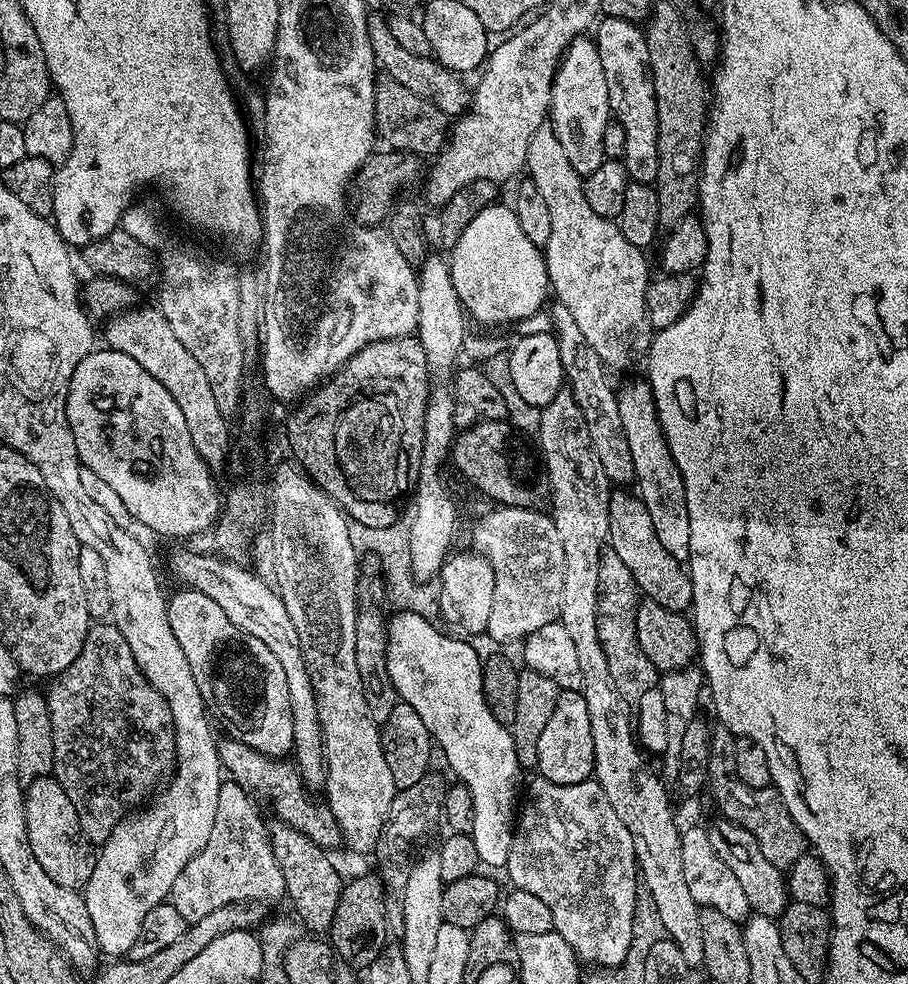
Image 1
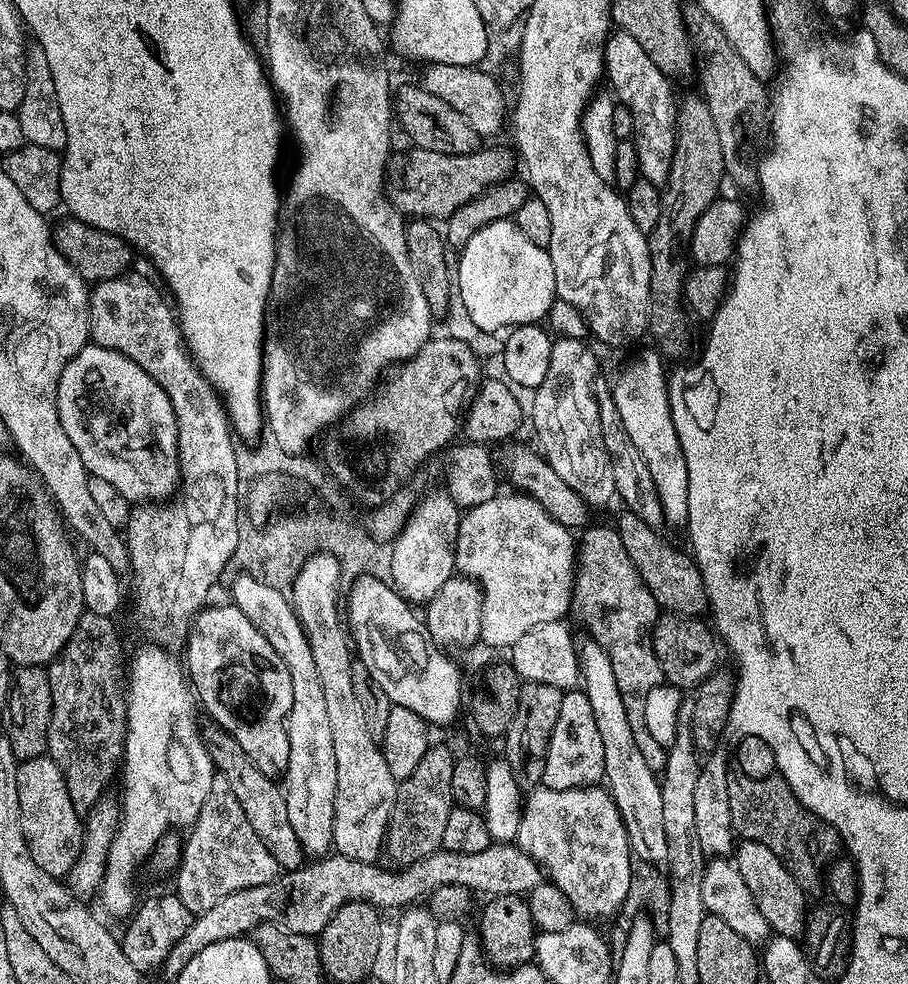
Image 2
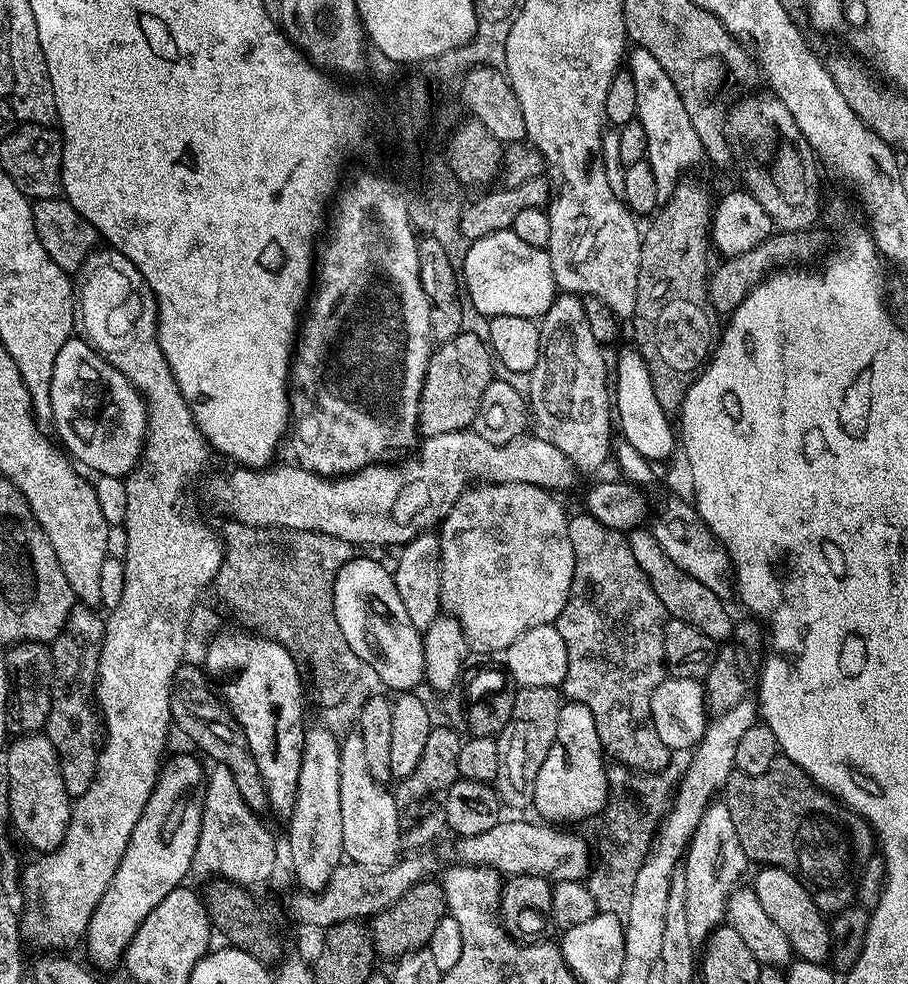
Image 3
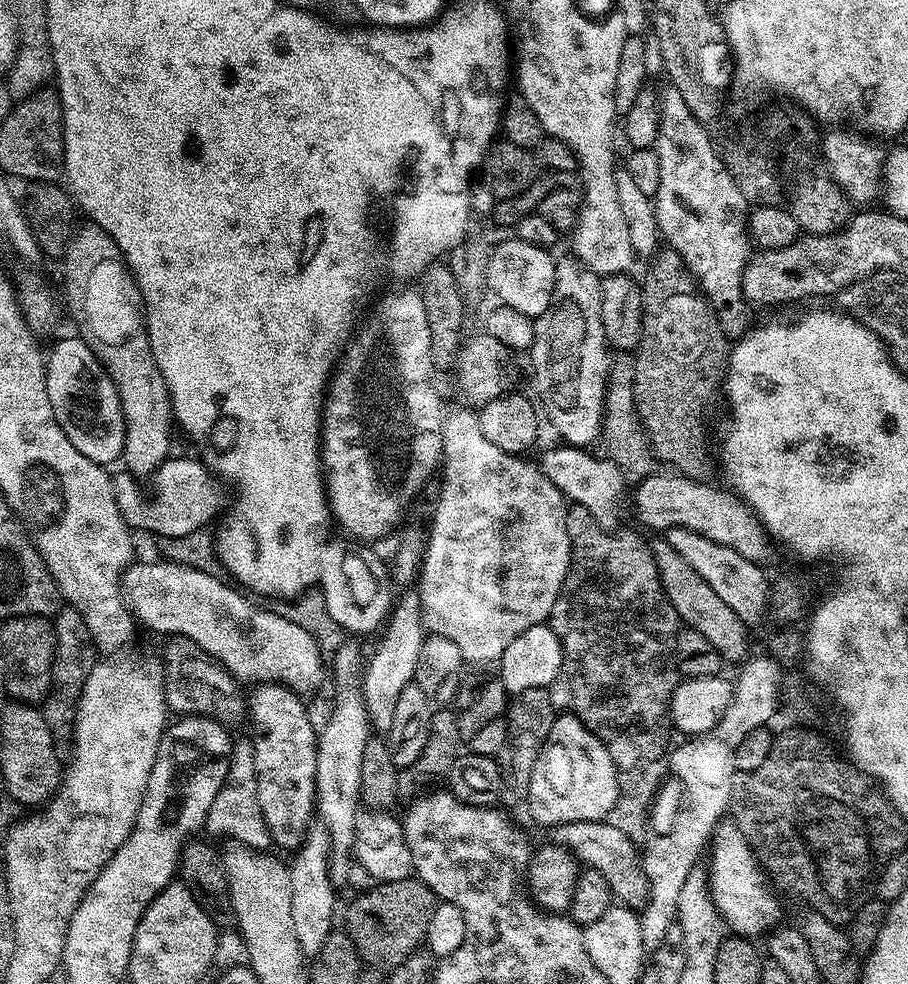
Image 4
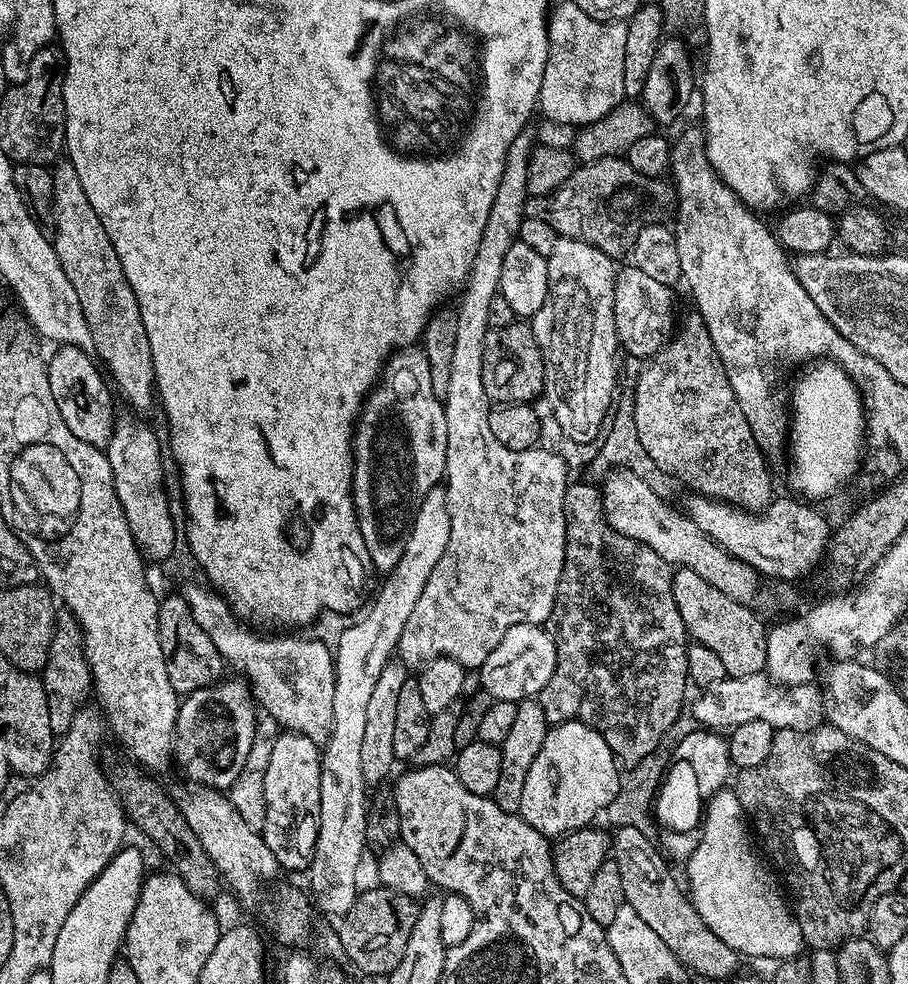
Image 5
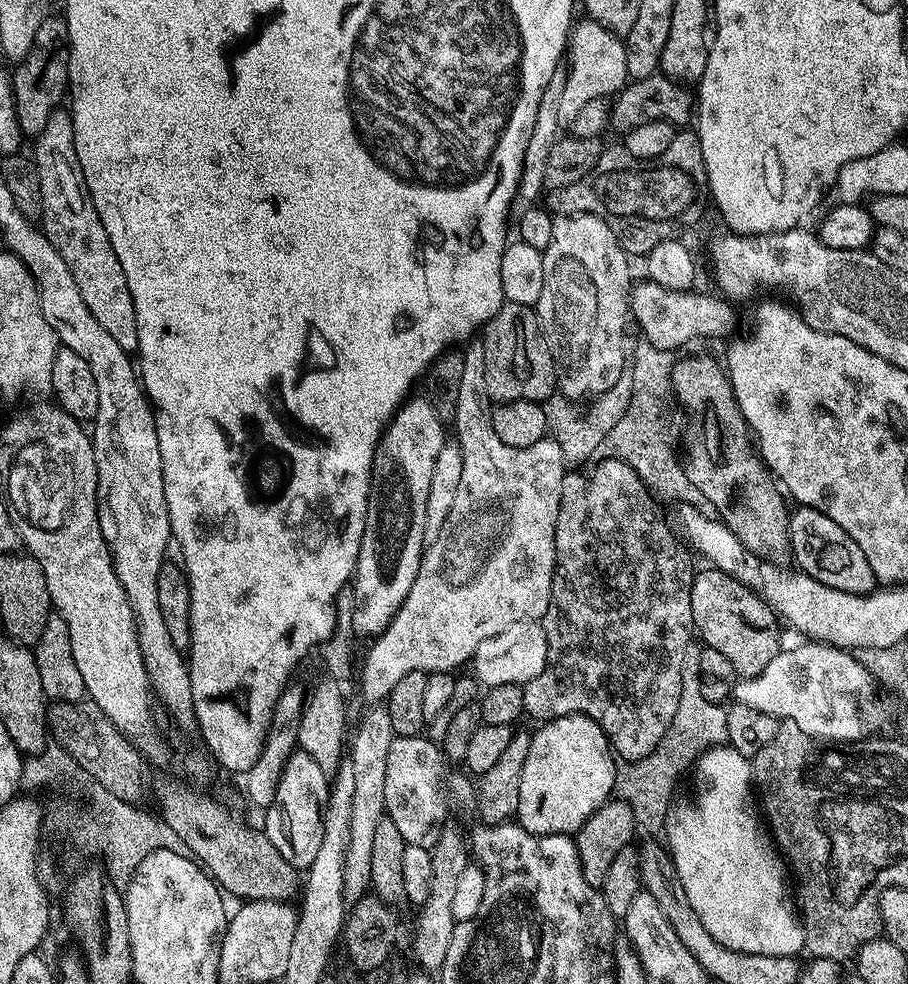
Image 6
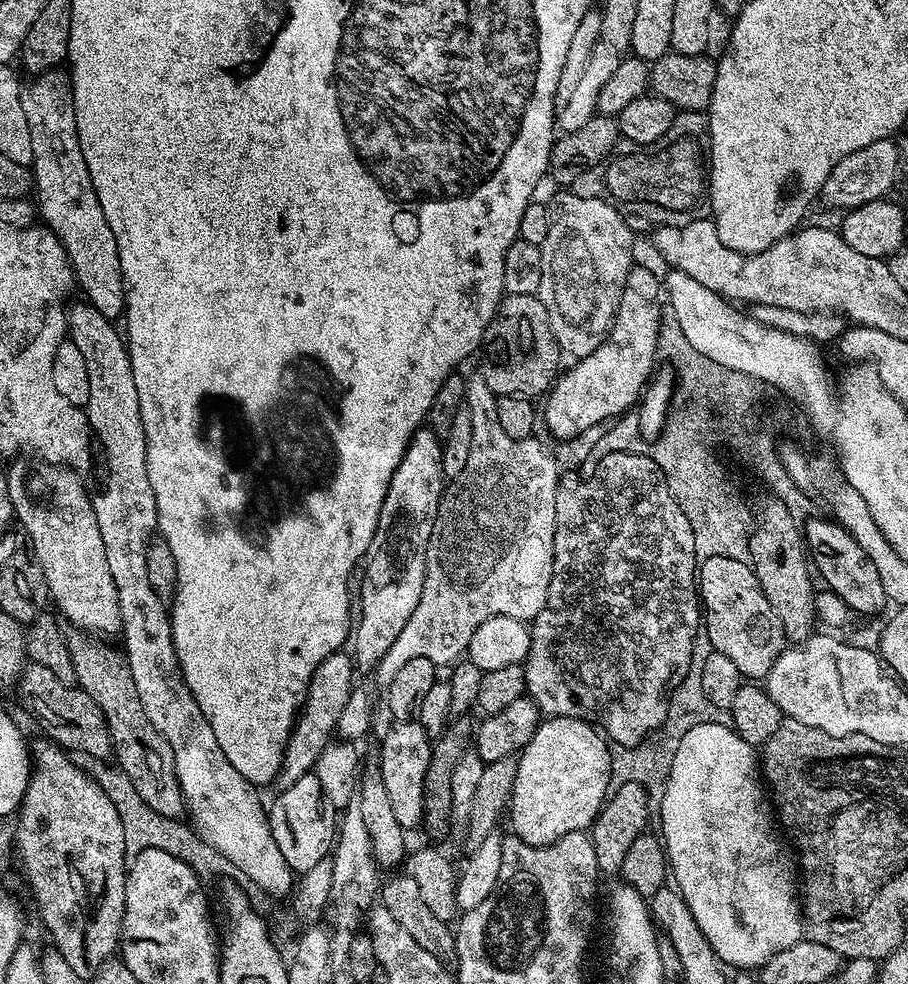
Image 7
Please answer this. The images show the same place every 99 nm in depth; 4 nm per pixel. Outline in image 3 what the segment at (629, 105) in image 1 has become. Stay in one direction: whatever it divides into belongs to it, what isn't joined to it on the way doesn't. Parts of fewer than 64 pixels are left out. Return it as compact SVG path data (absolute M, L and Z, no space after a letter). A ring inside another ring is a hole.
M633 47L626 56L626 71L634 82L634 90L638 90L638 110L636 117L642 130L646 130L646 146L648 164L654 170L654 178L658 182L661 197L667 198L676 189L678 181L687 168L695 166L699 160L705 159L702 142L698 142L698 134L690 122L690 114L686 114L686 106L682 106L682 98L678 98L678 90L662 70L658 58L650 54L650 50Z

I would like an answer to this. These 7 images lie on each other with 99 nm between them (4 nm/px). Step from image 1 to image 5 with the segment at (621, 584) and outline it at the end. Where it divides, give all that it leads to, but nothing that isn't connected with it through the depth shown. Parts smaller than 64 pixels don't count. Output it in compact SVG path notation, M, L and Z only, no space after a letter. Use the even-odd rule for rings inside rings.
M563 496L563 513L566 519L566 546L564 547L564 569L558 582L558 594L554 602L550 631L552 641L556 643L556 665L554 674L550 674L550 682L541 690L538 697L542 706L542 714L546 714L549 725L561 724L567 720L581 720L602 734L606 746L616 755L621 765L631 766L641 762L660 744L665 743L668 731L676 724L680 711L685 711L684 695L690 689L688 678L688 646L690 637L682 622L682 614L678 614L678 606L674 606L672 584L654 582L656 592L662 586L662 596L632 596L640 592L582 592L580 588L580 568L592 560L592 568L596 572L612 572L612 564L616 564L616 556L596 556L592 552L608 552L608 536L604 540L596 540L592 536L592 544L588 542L588 520L600 520L600 528L608 528L605 514L601 516L572 516L576 508L568 504L568 497ZM580 526L581 528L576 528ZM580 554L588 556L588 560L580 560ZM592 556L592 558L590 558Z

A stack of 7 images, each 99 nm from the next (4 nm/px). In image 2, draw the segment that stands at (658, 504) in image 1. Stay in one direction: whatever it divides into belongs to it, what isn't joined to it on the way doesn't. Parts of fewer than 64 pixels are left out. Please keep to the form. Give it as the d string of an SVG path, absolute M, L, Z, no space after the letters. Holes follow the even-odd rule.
M640 352L610 384L614 404L619 417L634 442L635 449L642 454L646 467L650 470L651 481L661 502L664 523L668 528L687 529L688 499L690 498L690 474L686 474L686 454L682 454L682 442L674 430L674 418L670 414L668 401L668 376L664 372L665 361L661 353Z

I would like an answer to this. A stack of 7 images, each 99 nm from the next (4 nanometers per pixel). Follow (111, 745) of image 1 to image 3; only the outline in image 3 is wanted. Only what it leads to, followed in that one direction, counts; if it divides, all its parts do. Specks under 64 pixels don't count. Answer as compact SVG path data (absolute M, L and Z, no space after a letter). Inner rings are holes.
M78 602L70 610L64 629L50 641L52 661L54 662L52 701L50 702L50 714L47 722L44 723L43 731L50 738L54 750L58 754L60 769L62 770L62 782L66 782L68 795L73 798L84 794L90 786L98 766L102 743L102 717L94 703L94 697L96 694L98 658L102 654L102 642L104 641L105 617L103 615L99 616L96 611L95 607Z

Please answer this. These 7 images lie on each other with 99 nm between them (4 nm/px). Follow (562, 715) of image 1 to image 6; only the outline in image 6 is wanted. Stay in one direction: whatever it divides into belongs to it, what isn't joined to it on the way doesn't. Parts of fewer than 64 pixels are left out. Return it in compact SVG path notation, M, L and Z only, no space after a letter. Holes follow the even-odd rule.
M570 714L562 718L554 718L539 725L540 729L532 732L530 754L526 757L526 766L522 766L522 782L518 789L518 810L515 819L530 834L549 836L574 834L597 812L607 804L613 795L615 772L618 763L611 744L598 722L586 718L582 714Z

